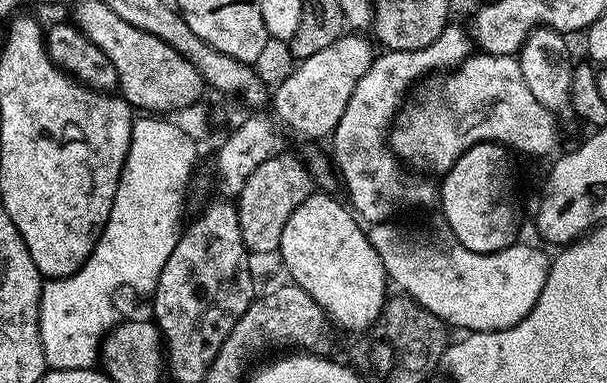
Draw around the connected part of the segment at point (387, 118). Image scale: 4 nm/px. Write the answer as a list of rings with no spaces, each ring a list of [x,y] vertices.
[[[448,25],[438,39],[425,48],[408,52],[385,50],[384,55],[377,54],[370,69],[362,73],[362,81],[354,85],[354,93],[350,93],[350,101],[346,101],[346,113],[342,113],[342,121],[338,121],[330,136],[330,159],[339,182],[348,190],[351,210],[361,220],[369,219],[368,223],[373,225],[391,220],[396,210],[437,206],[437,184],[432,184],[423,174],[409,173],[392,154],[390,128],[406,96],[421,80],[456,67],[473,51],[469,32]]]

